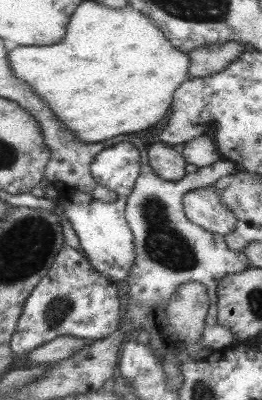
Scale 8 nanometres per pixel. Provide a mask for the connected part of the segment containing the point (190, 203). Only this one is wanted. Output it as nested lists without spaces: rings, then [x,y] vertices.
[[[216,186],[200,187],[185,194],[185,214],[198,226],[214,234],[226,235],[237,228],[238,218],[224,202]]]

